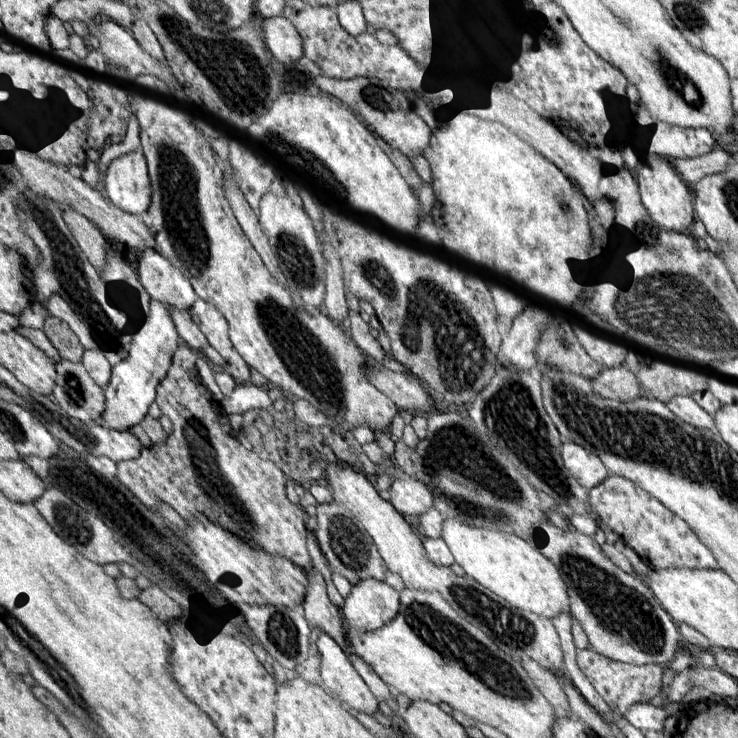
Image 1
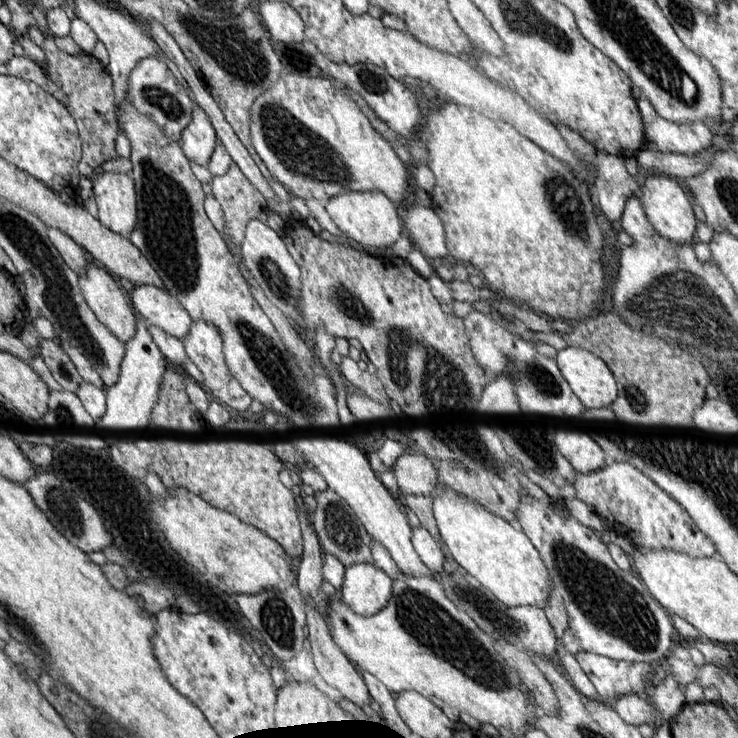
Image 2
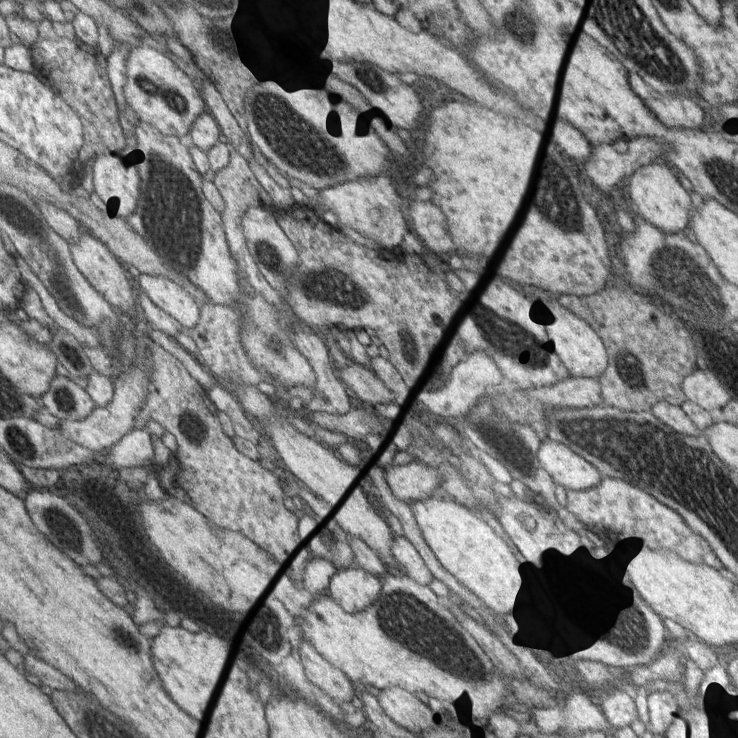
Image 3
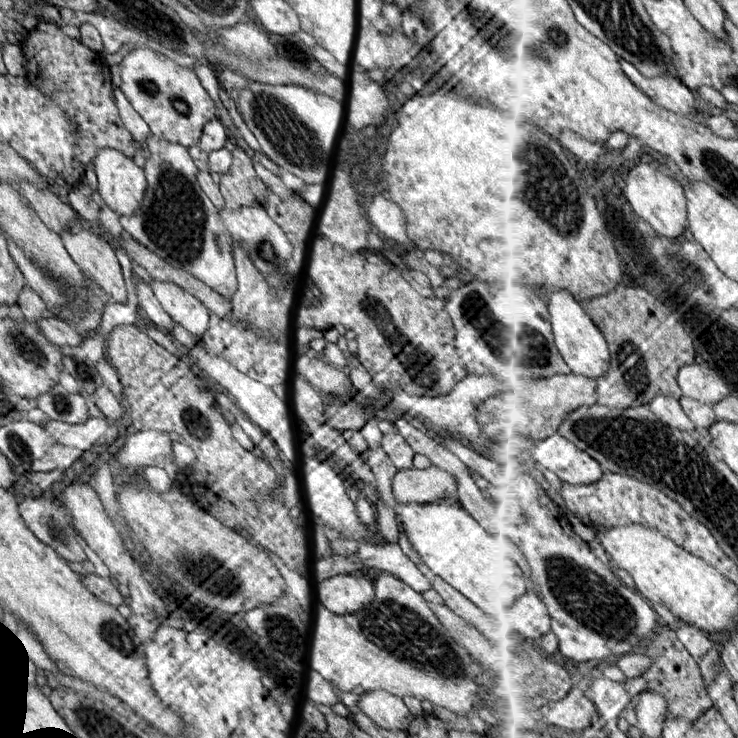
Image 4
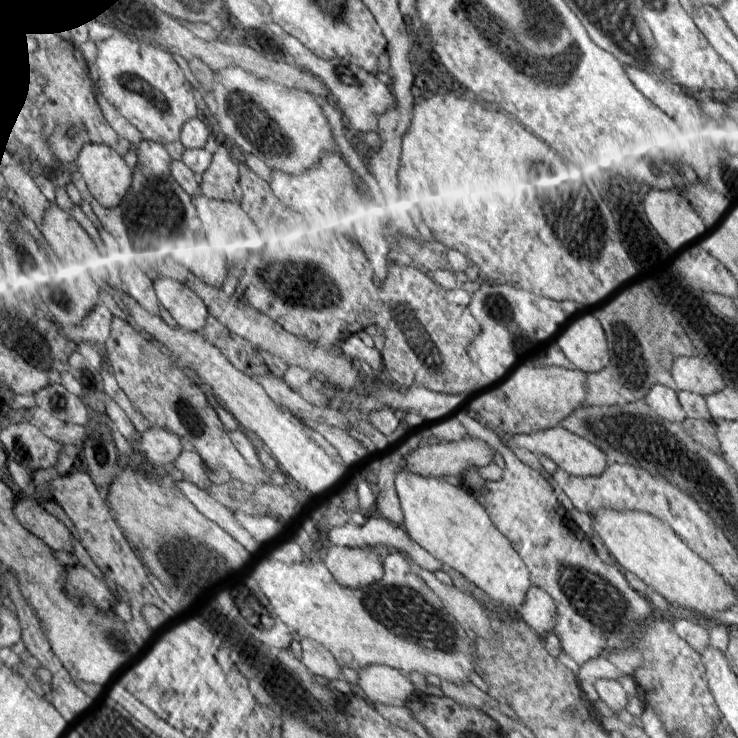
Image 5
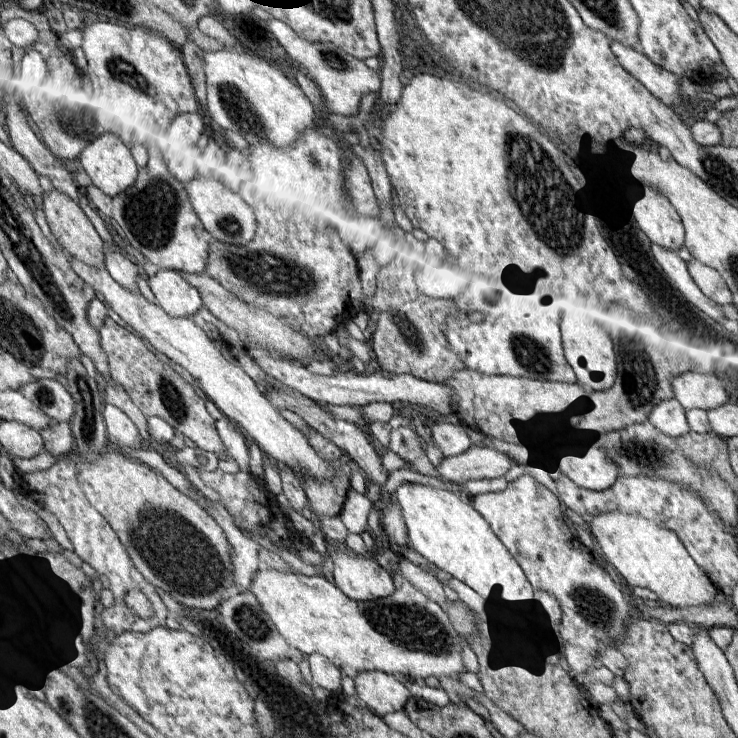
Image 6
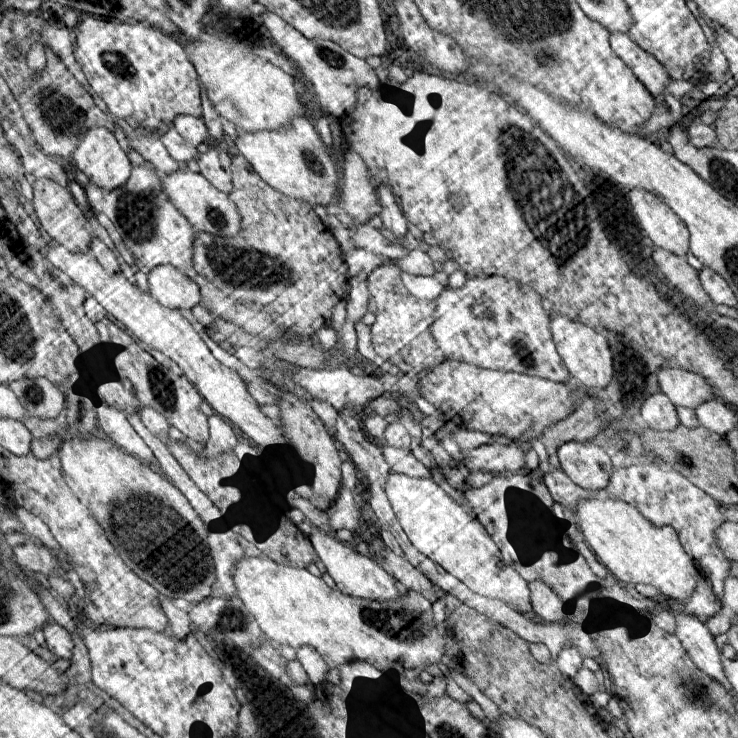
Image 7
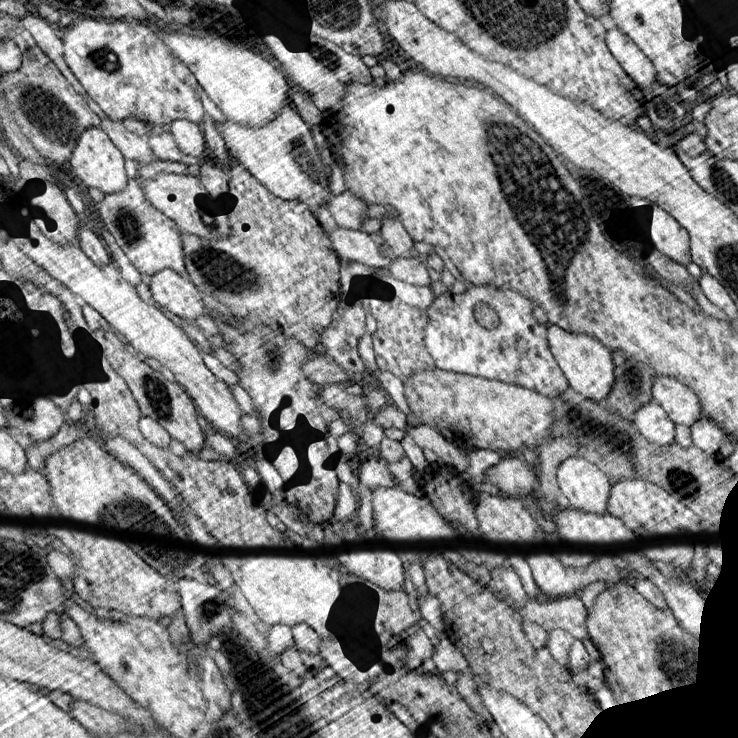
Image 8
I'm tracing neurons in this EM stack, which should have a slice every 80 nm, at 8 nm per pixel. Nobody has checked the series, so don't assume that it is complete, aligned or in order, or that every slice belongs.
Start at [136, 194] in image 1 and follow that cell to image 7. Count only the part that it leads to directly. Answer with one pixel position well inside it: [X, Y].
[100, 156]

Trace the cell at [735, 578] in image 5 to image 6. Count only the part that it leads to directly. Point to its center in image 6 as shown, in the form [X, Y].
[708, 541]

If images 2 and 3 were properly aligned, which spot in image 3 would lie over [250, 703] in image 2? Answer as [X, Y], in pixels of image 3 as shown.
[238, 708]

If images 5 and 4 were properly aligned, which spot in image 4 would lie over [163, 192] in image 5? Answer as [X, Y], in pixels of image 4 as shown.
[177, 192]

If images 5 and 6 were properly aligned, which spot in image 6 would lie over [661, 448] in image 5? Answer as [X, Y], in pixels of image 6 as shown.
[671, 465]

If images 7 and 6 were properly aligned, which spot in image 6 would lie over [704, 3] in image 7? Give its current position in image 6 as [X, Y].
[699, 1]

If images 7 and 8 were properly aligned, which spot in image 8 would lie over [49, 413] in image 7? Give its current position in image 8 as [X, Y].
[48, 430]

